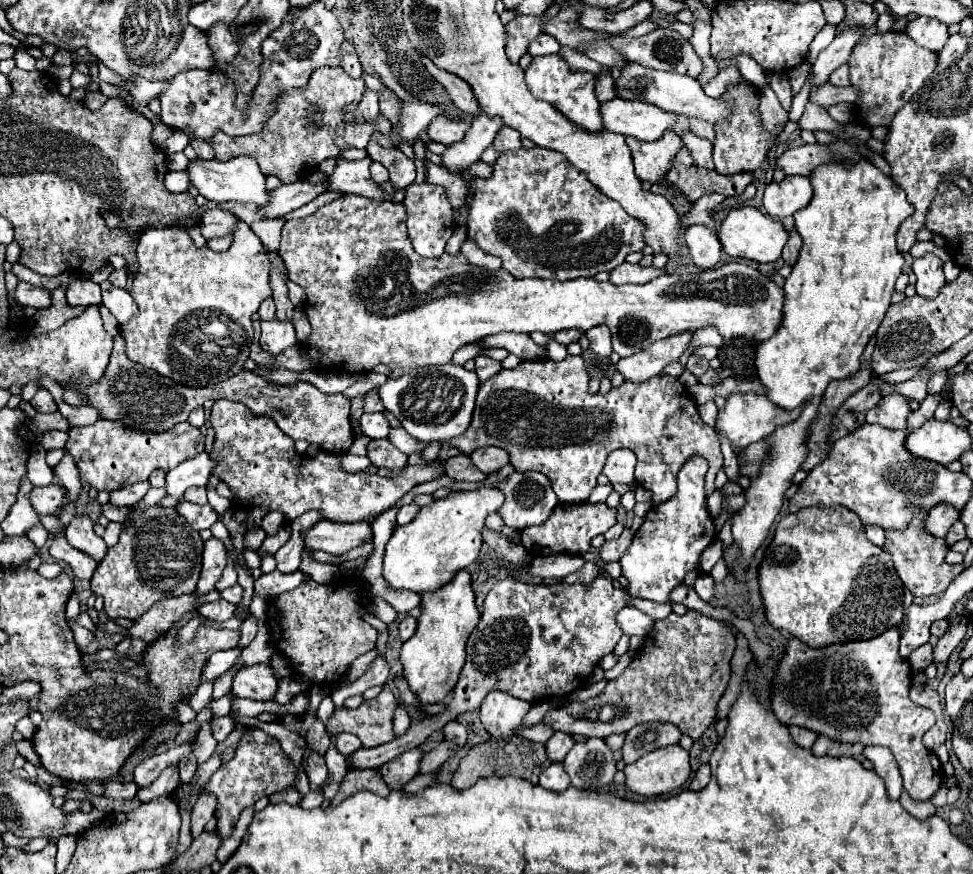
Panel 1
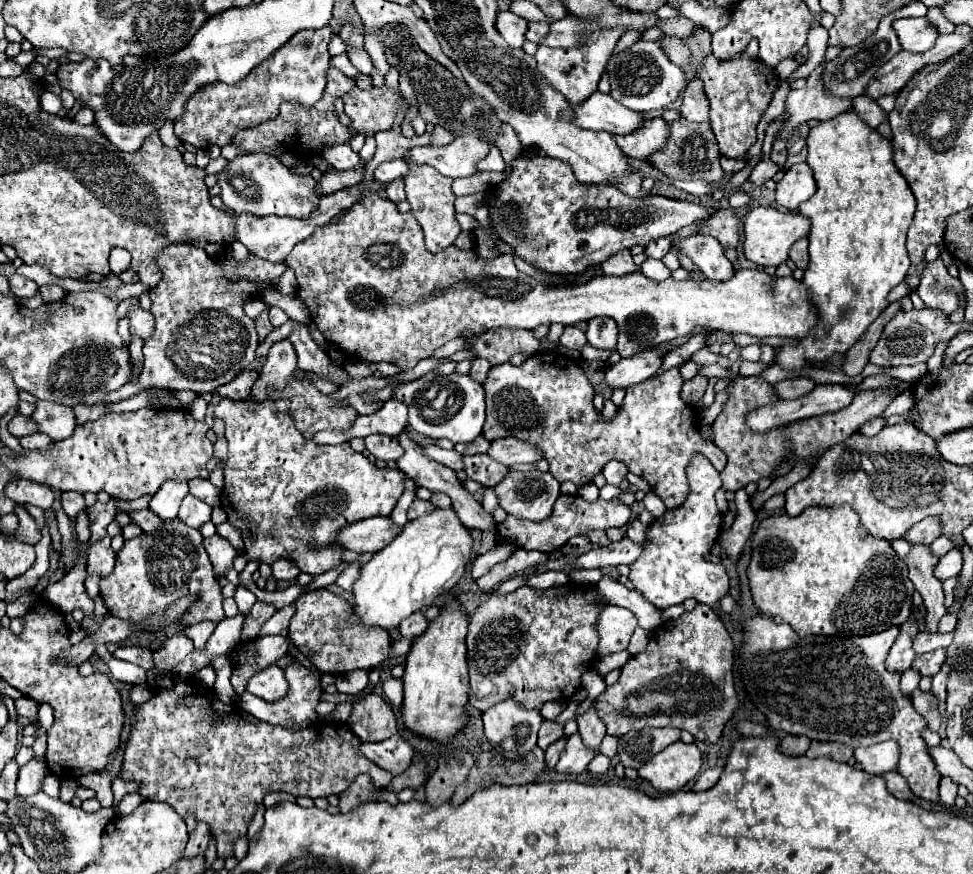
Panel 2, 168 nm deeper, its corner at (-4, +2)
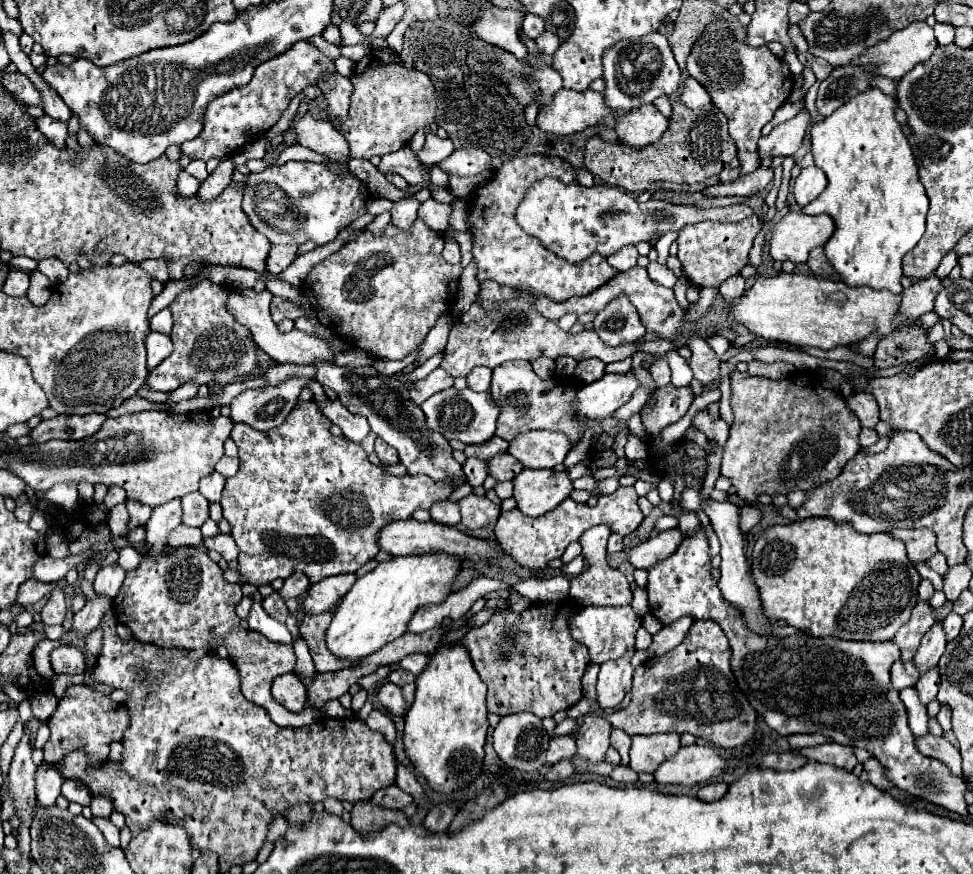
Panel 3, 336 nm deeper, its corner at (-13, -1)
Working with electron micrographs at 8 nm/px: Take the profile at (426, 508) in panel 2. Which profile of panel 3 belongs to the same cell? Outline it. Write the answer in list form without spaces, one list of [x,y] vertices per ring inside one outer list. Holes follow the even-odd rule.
[[[452,501],[434,503],[430,507],[430,517],[432,517],[432,521],[442,523],[442,525],[456,525],[456,523],[460,523],[458,503],[452,503]]]

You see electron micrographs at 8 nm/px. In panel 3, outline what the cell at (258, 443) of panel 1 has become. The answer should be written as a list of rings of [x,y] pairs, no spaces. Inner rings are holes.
[[[314,401],[298,403],[288,413],[286,423],[266,433],[244,423],[234,425],[230,437],[240,451],[240,471],[226,479],[220,505],[232,525],[232,537],[240,547],[240,583],[260,587],[278,577],[286,579],[296,571],[308,575],[310,583],[340,573],[354,573],[380,551],[376,537],[386,523],[410,519],[416,509],[430,509],[432,503],[446,500],[452,493],[450,483],[436,483],[426,475],[399,477],[386,473],[382,467],[368,461],[368,455],[358,443],[334,437],[328,429],[330,425],[330,419],[318,411]]]

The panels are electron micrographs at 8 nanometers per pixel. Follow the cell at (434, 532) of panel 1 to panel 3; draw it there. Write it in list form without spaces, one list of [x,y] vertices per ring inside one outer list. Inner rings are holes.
[[[424,553],[424,555],[398,555],[380,563],[374,571],[356,579],[352,589],[344,595],[328,627],[328,649],[336,657],[364,659],[382,649],[386,643],[402,637],[408,621],[416,609],[442,603],[452,591],[452,583],[462,567],[462,561],[450,553]]]

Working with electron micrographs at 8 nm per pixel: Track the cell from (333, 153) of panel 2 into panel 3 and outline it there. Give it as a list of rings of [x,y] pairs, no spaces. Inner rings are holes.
[[[304,115],[302,119],[294,117],[292,127],[298,135],[298,145],[324,155],[330,161],[338,161],[338,163],[350,161],[348,141],[332,123],[316,121],[310,115]]]

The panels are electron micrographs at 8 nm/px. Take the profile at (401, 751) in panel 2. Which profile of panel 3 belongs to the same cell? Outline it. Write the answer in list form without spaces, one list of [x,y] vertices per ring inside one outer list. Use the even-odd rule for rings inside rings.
[[[398,763],[398,769],[396,769],[396,785],[400,789],[404,789],[406,793],[410,793],[414,799],[420,799],[422,793],[424,793],[422,787],[420,787],[420,783],[416,781],[414,773],[408,767],[404,767],[402,763]]]

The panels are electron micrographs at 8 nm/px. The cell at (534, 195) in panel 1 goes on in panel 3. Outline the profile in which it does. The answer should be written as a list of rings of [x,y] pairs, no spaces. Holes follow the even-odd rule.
[[[538,179],[532,189],[526,191],[520,207],[516,209],[516,221],[522,231],[540,239],[540,243],[566,259],[568,263],[582,263],[590,255],[598,253],[602,257],[614,255],[626,245],[638,245],[642,241],[650,243],[658,233],[680,231],[686,225],[700,221],[742,221],[754,215],[748,205],[728,205],[700,209],[696,205],[672,205],[666,201],[650,199],[638,203],[634,195],[624,189],[610,185],[582,187],[578,183],[560,183],[558,179]]]

